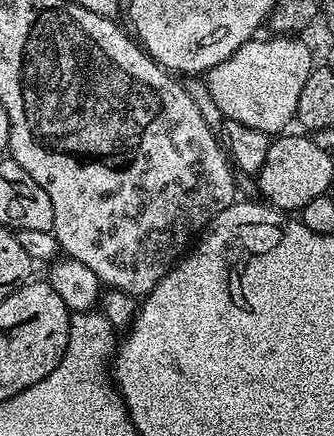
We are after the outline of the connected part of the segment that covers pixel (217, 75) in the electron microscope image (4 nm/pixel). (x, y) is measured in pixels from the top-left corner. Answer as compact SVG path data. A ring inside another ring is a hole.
M269 37L263 42L246 42L223 62L213 66L204 81L223 119L273 135L285 131L285 126L295 121L300 88L304 86L304 80L308 80L310 71L315 69L316 61L310 55L309 48L301 42L301 37Z

